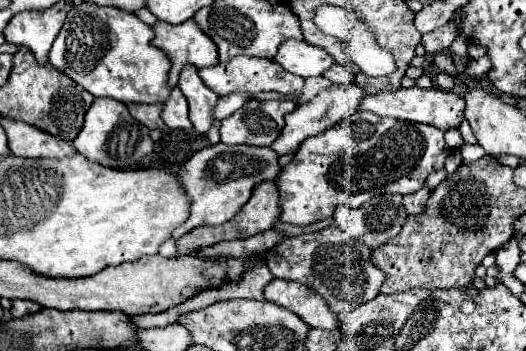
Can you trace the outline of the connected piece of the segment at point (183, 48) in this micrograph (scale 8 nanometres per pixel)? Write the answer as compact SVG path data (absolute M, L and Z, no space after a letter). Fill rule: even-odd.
M187 20L177 26L155 22L153 32L155 36L151 44L155 48L165 50L173 62L169 72L169 84L173 88L177 86L179 72L185 64L193 64L197 68L217 64L217 46L213 46L213 42L201 30L197 30L197 24L193 20Z

